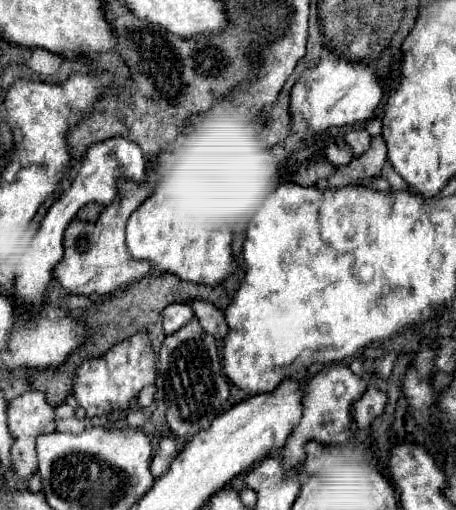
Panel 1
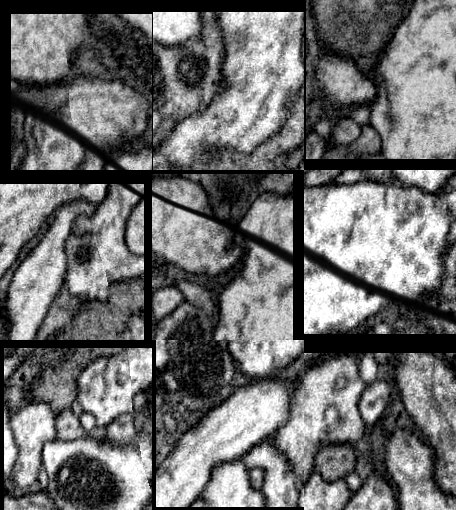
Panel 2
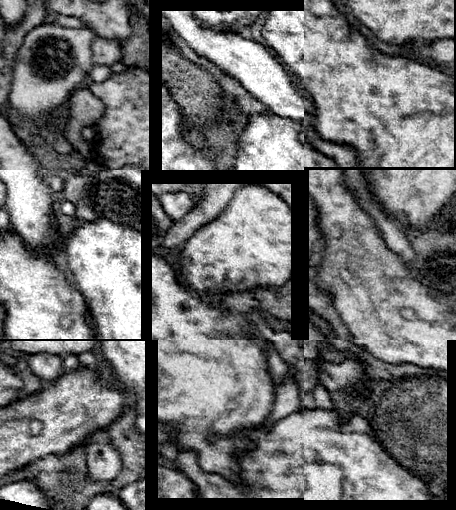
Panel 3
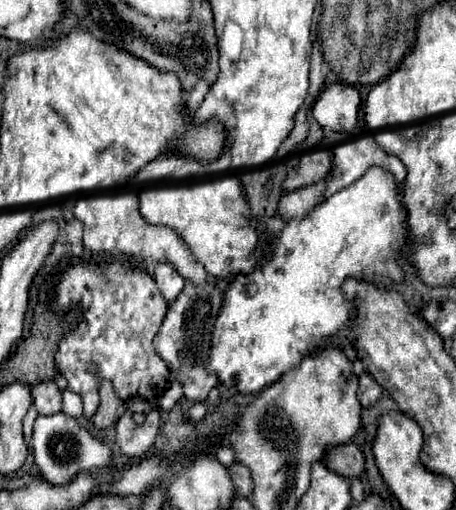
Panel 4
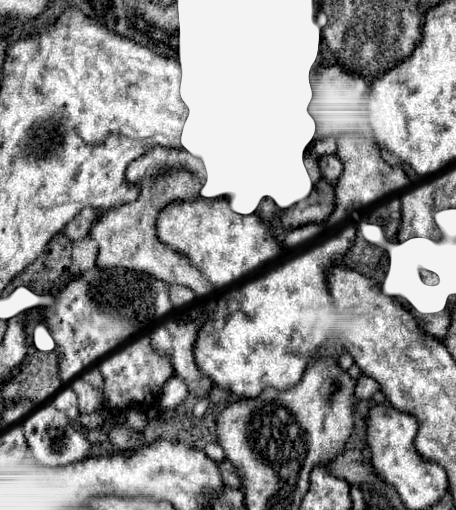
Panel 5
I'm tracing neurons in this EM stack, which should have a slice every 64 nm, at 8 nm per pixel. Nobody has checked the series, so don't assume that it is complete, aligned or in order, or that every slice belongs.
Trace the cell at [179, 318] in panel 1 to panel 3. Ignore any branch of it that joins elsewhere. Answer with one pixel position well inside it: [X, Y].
[176, 205]

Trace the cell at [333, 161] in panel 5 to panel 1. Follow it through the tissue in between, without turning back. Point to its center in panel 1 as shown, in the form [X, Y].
[360, 140]

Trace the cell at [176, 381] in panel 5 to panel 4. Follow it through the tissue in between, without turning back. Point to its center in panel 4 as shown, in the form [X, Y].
[173, 394]

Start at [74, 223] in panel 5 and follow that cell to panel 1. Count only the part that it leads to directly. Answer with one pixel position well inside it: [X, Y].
[89, 213]

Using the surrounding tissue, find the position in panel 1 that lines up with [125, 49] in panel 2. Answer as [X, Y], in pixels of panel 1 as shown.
[124, 27]

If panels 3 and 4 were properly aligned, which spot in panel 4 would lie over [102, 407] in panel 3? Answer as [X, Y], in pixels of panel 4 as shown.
[397, 327]

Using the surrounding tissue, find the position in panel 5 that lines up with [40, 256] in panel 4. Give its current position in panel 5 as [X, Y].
[49, 282]

